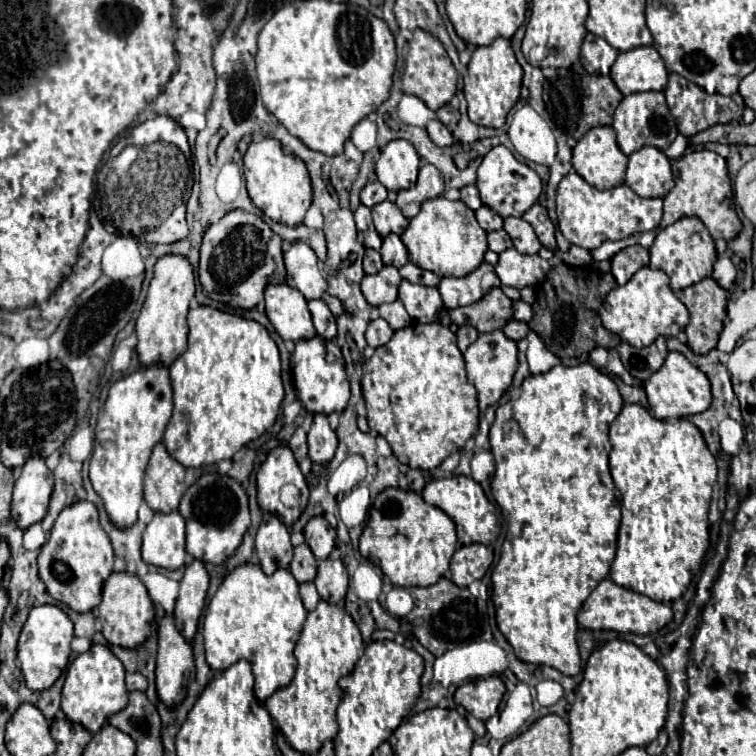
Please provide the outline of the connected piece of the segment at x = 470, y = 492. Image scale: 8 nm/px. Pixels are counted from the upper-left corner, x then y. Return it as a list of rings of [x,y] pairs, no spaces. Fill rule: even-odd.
[[[453,475],[453,477],[433,479],[423,489],[423,499],[429,505],[435,505],[435,507],[443,509],[455,521],[457,537],[459,537],[461,545],[471,545],[471,543],[491,545],[500,535],[500,527],[497,522],[497,515],[495,515],[495,505],[487,499],[481,485],[477,481],[473,481],[471,477]]]

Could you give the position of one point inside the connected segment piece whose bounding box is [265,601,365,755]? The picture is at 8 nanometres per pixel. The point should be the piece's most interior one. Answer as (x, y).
(330, 644)

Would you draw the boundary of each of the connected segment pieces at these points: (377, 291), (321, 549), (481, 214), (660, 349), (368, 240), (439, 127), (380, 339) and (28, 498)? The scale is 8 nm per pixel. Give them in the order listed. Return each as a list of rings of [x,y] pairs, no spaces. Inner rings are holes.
[[[383,267],[375,275],[365,275],[361,281],[361,293],[369,305],[379,307],[383,303],[393,303],[399,293],[401,275],[395,267]]]
[[[313,517],[305,527],[305,543],[311,547],[317,559],[327,559],[335,547],[335,529],[325,517]]]
[[[481,207],[479,211],[475,211],[475,215],[477,215],[477,221],[479,221],[479,225],[485,229],[485,231],[495,231],[495,229],[501,229],[503,227],[503,219],[493,211],[493,209],[489,209],[489,207]]]
[[[659,337],[653,345],[649,347],[631,347],[629,343],[621,343],[619,347],[619,355],[621,361],[625,365],[625,369],[639,381],[649,379],[665,361],[667,357],[667,345],[665,345],[665,337]]]
[[[369,227],[367,231],[363,231],[363,243],[365,243],[365,247],[379,249],[381,247],[381,237],[379,237],[379,233],[373,227]]]
[[[437,119],[429,121],[427,133],[429,133],[431,141],[433,141],[435,145],[439,145],[439,147],[447,147],[447,145],[451,145],[451,143],[455,141],[455,137],[451,135],[451,131],[449,131],[441,121],[437,121]]]
[[[375,319],[375,321],[369,323],[365,337],[367,337],[367,345],[375,349],[375,347],[385,345],[391,339],[391,335],[393,335],[393,329],[387,325],[387,321],[385,319]]]
[[[35,455],[23,465],[21,475],[15,481],[11,513],[17,525],[27,529],[29,525],[39,523],[47,513],[51,493],[53,471],[45,465],[45,459],[41,455]]]

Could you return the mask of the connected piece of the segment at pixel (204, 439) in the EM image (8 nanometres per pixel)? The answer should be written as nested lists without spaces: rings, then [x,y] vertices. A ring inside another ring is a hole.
[[[195,307],[187,315],[187,327],[189,347],[169,369],[175,407],[163,443],[177,463],[199,469],[217,465],[223,459],[233,459],[239,449],[259,439],[269,427],[273,427],[283,401],[281,361],[275,341],[257,321],[247,321],[213,307]]]

